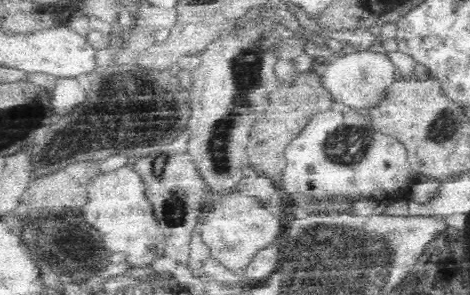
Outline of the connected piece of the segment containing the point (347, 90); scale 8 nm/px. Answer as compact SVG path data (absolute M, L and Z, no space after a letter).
M384 52L341 53L331 63L318 67L321 85L331 94L332 100L346 104L350 110L367 110L376 106L383 99L385 88L395 81L394 65Z

